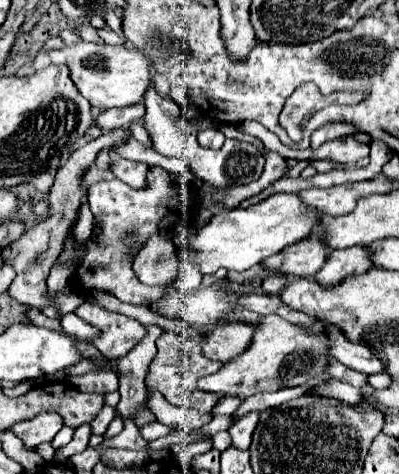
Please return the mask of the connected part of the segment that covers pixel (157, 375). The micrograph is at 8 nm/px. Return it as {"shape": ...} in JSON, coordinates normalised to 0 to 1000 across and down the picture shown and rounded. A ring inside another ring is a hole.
{"shape":[[[411,700],[411,705],[391,717],[391,730],[396,730],[396,747],[386,751],[386,759],[381,759],[381,768],[376,768],[376,785],[371,785],[371,793],[366,793],[371,840],[366,840],[366,848],[346,861],[346,869],[336,873],[336,895],[341,895],[346,903],[361,903],[366,895],[391,890],[391,878],[381,873],[381,865],[376,865],[376,857],[371,857],[371,844],[376,844],[381,827],[401,827],[431,854],[481,857],[496,865],[496,869],[506,869],[506,873],[526,873],[531,861],[546,852],[546,844],[551,844],[556,835],[536,835],[536,827],[496,827],[491,806],[496,806],[496,797],[506,797],[506,793],[521,793],[521,789],[546,785],[546,776],[556,776],[556,764],[541,764],[541,759],[526,759],[526,755],[506,751],[506,734],[501,734],[496,722],[471,717],[471,713],[461,713],[461,709],[451,709],[451,705],[436,705],[436,700]]]}

